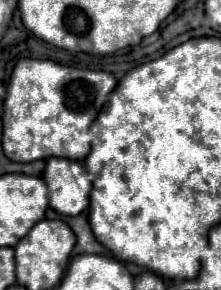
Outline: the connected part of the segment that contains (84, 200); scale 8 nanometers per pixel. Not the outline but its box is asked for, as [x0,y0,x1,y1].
[42,158,92,216]

